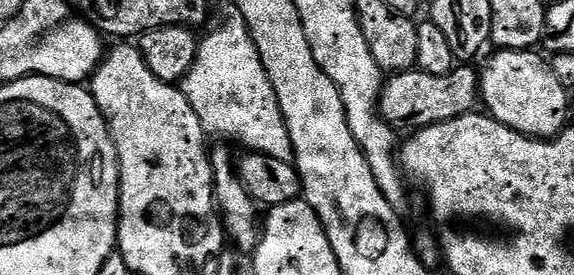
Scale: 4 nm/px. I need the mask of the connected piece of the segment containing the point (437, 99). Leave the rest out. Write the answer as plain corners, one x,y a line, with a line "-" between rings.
455,66
448,74
428,74
417,70
393,73
383,83
382,93
378,96
378,115
395,130
401,128
417,130
471,115
477,109
474,107
479,107
480,104
480,72
477,67
475,69
470,67
474,66

